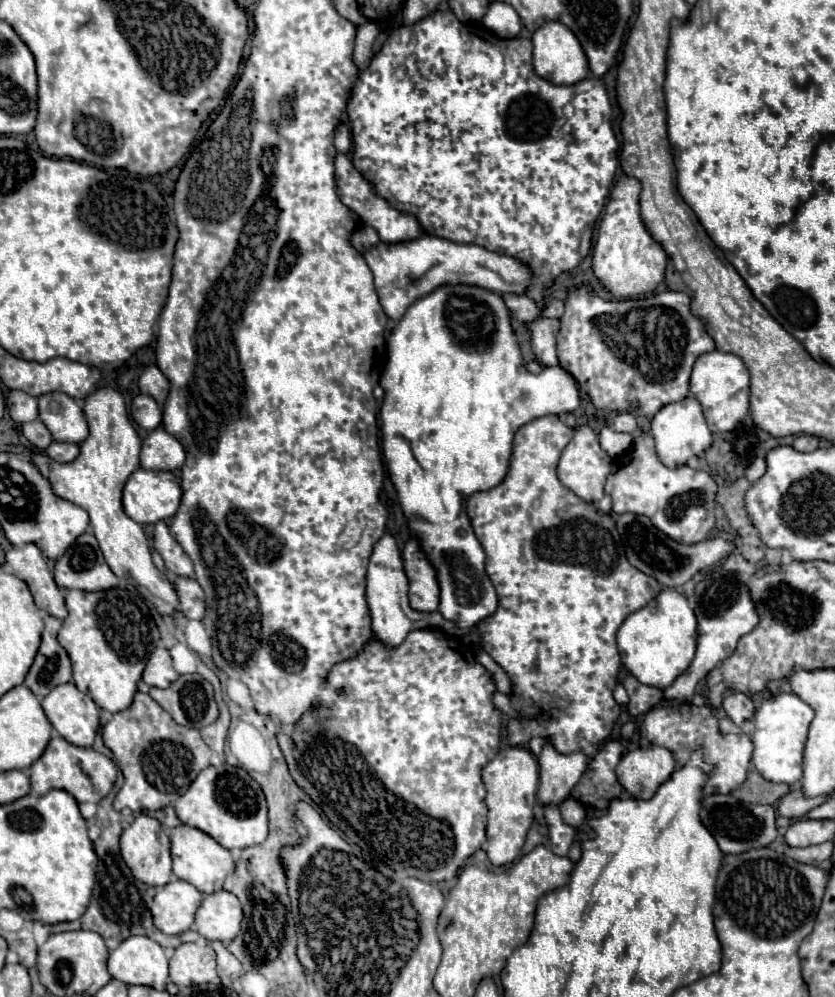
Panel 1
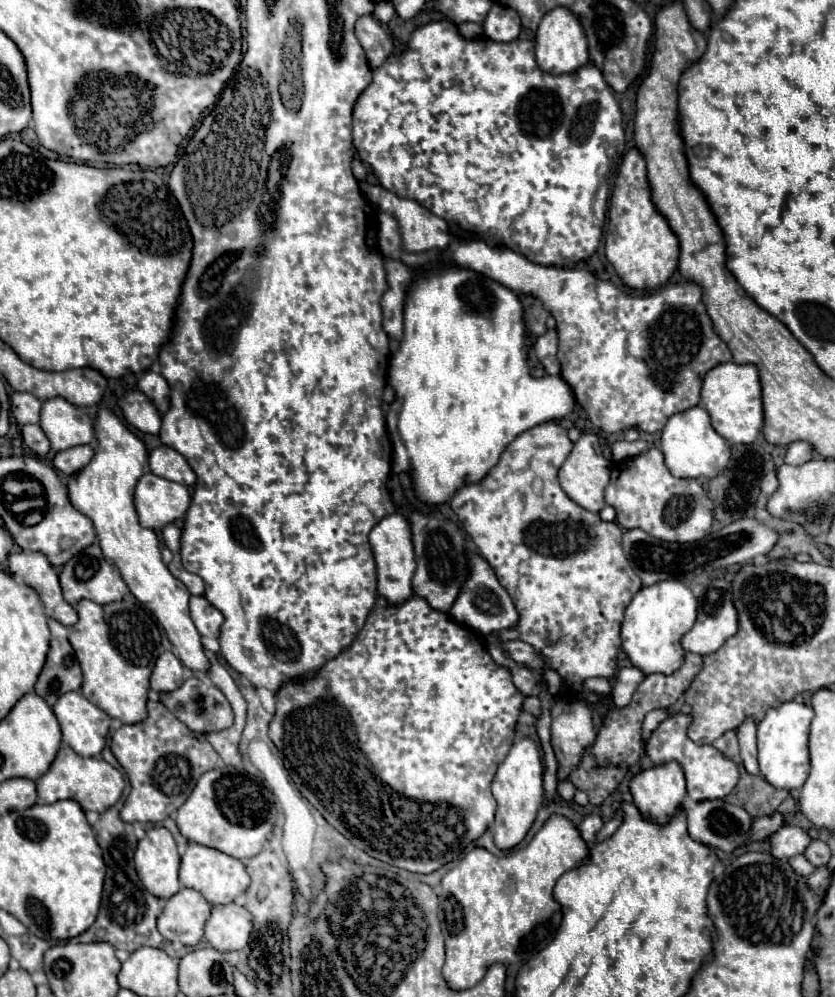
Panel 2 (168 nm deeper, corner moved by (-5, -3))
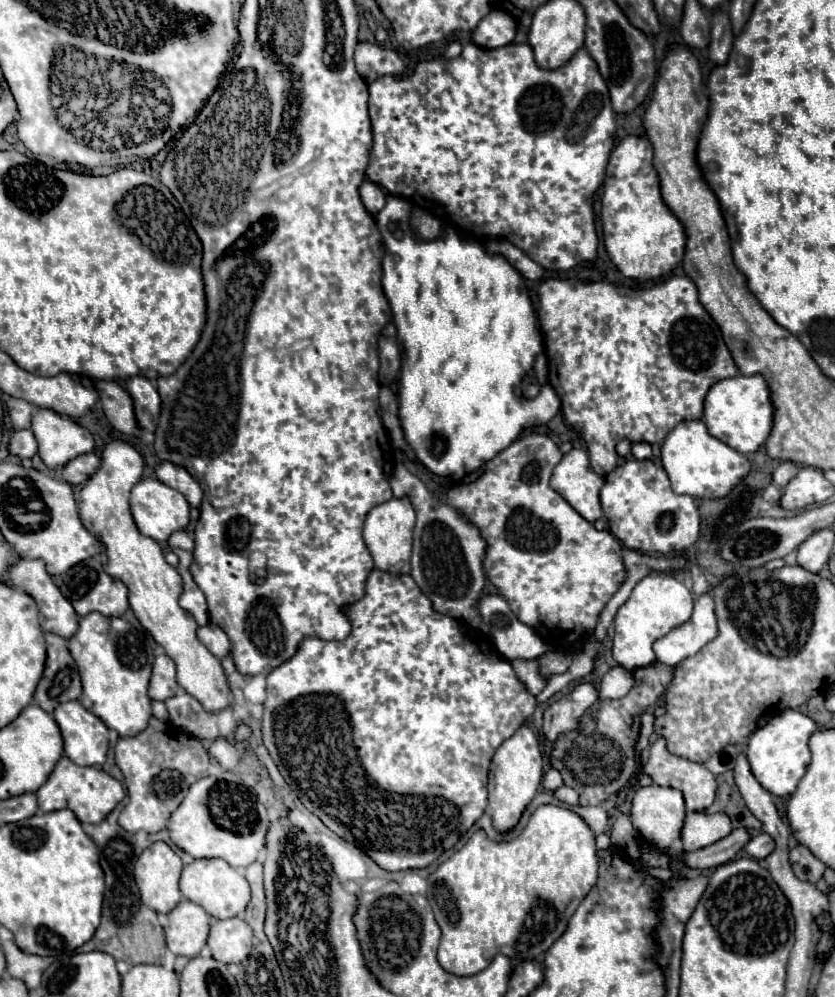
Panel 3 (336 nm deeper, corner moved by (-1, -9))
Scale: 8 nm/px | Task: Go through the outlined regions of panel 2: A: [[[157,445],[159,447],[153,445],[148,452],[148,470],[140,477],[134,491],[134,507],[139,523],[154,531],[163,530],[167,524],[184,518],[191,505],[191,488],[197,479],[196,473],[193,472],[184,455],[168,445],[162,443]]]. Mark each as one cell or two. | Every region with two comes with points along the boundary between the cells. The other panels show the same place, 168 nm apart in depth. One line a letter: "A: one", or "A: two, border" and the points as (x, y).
A: two, border (148, 470), (168, 480), (181, 482), (191, 487)

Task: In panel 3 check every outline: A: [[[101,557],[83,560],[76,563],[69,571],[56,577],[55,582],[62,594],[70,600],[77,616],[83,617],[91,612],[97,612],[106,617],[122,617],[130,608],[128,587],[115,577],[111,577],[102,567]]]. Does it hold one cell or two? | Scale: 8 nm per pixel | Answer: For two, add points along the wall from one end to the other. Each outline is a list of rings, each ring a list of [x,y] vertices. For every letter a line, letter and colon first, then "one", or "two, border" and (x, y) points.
A: one

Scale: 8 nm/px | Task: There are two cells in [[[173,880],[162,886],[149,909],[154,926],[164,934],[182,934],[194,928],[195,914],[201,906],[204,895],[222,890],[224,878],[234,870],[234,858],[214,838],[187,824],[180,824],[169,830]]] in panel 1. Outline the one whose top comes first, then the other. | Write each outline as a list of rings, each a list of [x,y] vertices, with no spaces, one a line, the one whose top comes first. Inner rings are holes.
[[[180,824],[169,830],[171,840],[171,858],[173,862],[173,877],[185,880],[192,884],[202,895],[212,894],[222,890],[224,878],[232,874],[234,870],[234,858],[221,844],[214,838],[202,833],[187,824]]]
[[[173,877],[162,886],[149,909],[154,926],[164,934],[182,934],[194,928],[195,914],[204,895],[192,884]]]

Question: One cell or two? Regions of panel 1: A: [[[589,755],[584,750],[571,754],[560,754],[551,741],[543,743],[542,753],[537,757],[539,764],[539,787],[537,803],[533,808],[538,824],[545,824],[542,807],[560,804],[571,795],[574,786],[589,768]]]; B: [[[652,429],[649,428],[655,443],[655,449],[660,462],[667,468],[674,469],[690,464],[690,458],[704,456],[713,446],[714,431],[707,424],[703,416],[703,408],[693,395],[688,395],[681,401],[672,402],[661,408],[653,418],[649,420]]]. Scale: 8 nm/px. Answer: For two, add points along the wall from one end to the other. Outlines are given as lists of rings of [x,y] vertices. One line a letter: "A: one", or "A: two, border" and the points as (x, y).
A: one
B: one

